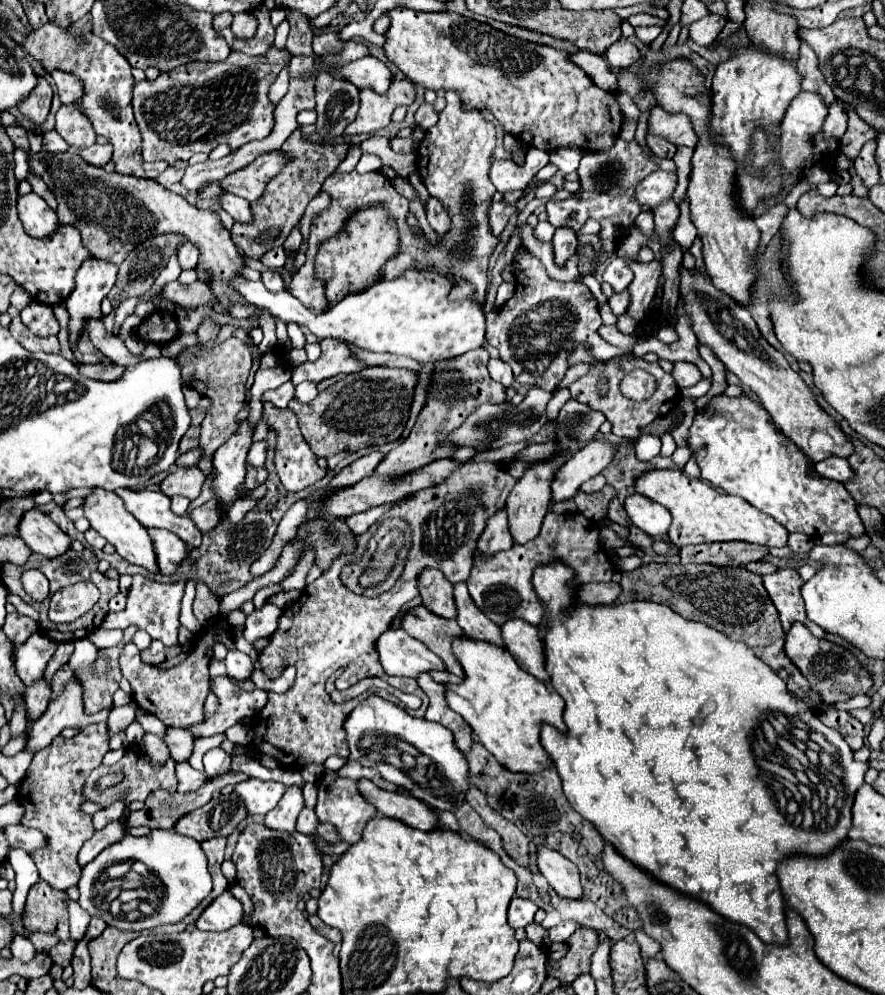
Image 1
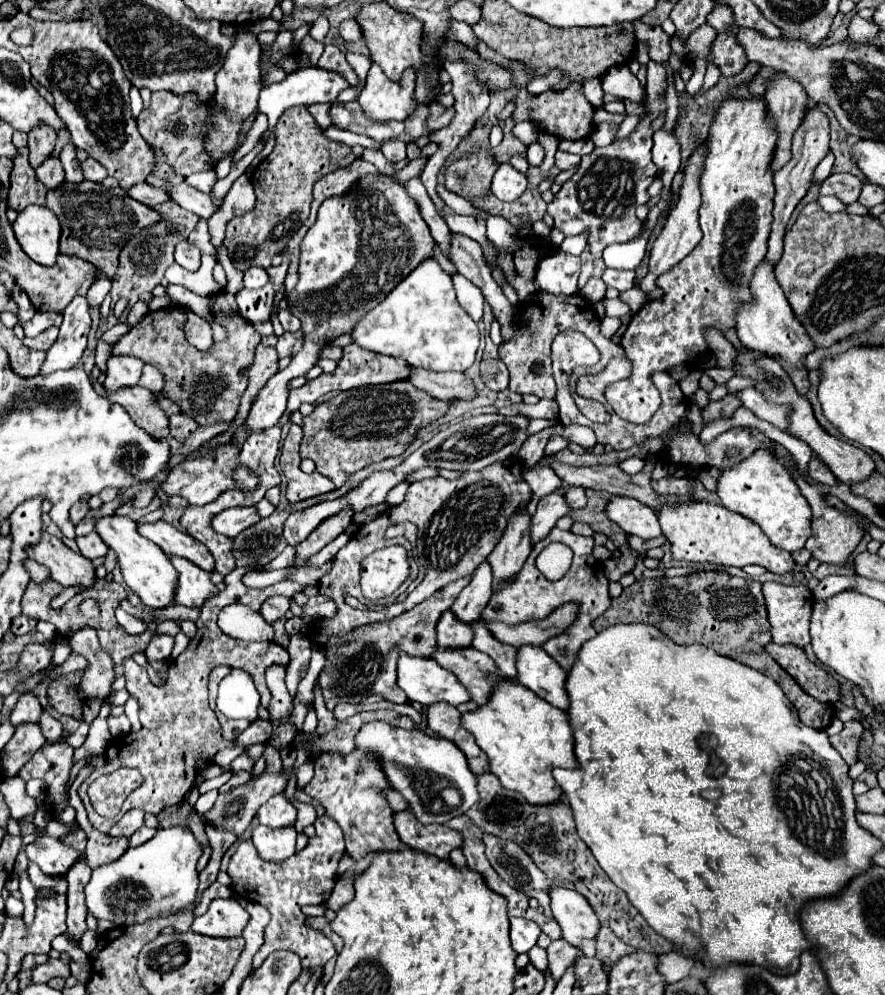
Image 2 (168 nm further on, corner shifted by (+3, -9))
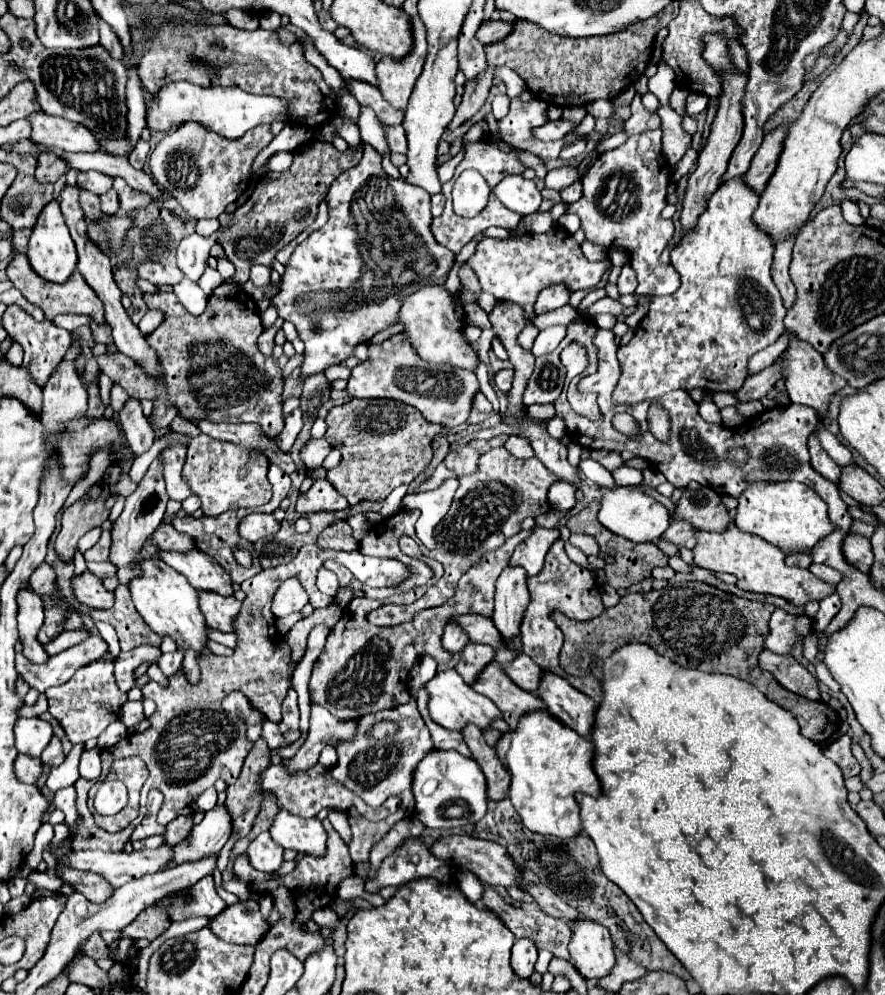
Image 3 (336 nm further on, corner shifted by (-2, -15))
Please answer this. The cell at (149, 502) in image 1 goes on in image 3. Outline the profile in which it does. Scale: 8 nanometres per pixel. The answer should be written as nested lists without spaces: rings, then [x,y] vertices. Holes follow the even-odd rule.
[[[190,549],[186,553],[176,551],[158,551],[164,563],[174,567],[178,573],[182,573],[194,589],[208,589],[216,591],[220,595],[230,597],[232,595],[232,583],[226,569],[218,565],[218,561],[200,549]]]

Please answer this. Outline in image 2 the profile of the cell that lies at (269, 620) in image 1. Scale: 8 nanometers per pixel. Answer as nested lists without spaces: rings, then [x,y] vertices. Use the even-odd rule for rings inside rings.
[[[275,595],[275,597],[269,597],[263,607],[261,607],[261,617],[267,621],[267,623],[273,623],[277,619],[281,619],[291,607],[291,597],[283,597],[283,595]]]

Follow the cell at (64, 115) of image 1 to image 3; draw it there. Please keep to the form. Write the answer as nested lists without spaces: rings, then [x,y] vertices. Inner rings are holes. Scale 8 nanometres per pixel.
[[[78,187],[78,189],[80,189],[80,207],[82,207],[84,215],[88,219],[100,219],[102,211],[100,211],[100,199],[98,199],[98,195],[86,191],[84,187]]]

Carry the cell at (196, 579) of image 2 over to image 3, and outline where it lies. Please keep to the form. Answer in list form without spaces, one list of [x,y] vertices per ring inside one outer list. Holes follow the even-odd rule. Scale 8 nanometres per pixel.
[[[198,591],[200,611],[208,627],[220,631],[232,631],[232,619],[240,611],[240,601],[234,597],[224,597],[214,591]]]

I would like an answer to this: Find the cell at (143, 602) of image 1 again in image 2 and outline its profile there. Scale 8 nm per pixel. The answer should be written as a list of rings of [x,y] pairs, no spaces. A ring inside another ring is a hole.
[[[155,635],[147,647],[147,659],[165,661],[165,659],[169,659],[171,649],[173,649],[173,637],[171,635]]]

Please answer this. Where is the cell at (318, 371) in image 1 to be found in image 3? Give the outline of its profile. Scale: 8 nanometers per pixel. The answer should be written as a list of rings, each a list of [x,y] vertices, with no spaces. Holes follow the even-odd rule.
[[[398,333],[392,335],[390,339],[386,339],[380,345],[370,345],[368,347],[368,359],[358,363],[348,379],[348,395],[350,397],[362,397],[362,399],[394,399],[394,401],[402,401],[408,403],[412,407],[416,407],[428,421],[432,423],[440,423],[450,427],[456,427],[460,423],[464,423],[468,419],[470,413],[470,405],[472,405],[472,397],[478,391],[478,379],[474,373],[470,371],[456,371],[454,367],[430,367],[430,363],[422,363],[422,359],[418,359],[418,355],[414,355],[414,349],[410,347],[410,343],[406,343],[406,335]]]

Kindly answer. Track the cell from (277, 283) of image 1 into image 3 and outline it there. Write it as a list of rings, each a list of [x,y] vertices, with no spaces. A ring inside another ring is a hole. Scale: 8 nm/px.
[[[254,265],[250,271],[250,281],[256,287],[268,287],[270,285],[270,269],[262,267],[262,265]]]

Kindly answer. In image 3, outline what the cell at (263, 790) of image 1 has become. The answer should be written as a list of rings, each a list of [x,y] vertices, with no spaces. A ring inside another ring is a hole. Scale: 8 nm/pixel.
[[[280,809],[270,825],[270,835],[284,849],[322,855],[326,849],[326,831],[318,819],[302,819]]]

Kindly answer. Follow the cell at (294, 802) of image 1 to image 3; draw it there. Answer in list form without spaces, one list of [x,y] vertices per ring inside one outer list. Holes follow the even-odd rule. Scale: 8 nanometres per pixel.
[[[268,831],[260,833],[248,847],[248,857],[250,857],[250,863],[258,869],[258,871],[266,871],[266,873],[272,873],[272,871],[278,871],[280,865],[284,863],[282,861],[282,855],[284,855],[284,849],[270,837]]]

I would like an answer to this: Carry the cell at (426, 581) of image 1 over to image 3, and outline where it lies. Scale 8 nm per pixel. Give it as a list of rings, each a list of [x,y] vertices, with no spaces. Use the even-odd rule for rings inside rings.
[[[468,641],[466,647],[460,651],[460,661],[454,669],[462,675],[462,679],[468,685],[472,685],[474,677],[478,677],[482,667],[486,663],[490,663],[494,659],[494,655],[496,655],[496,651],[490,645],[480,645],[480,643]]]

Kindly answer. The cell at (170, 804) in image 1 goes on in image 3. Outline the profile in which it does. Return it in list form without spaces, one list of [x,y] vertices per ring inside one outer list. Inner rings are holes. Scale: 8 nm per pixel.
[[[58,871],[58,875],[62,877],[64,883],[74,887],[78,893],[82,893],[92,903],[106,901],[114,891],[114,887],[110,887],[110,883],[98,873],[90,873],[90,871]]]

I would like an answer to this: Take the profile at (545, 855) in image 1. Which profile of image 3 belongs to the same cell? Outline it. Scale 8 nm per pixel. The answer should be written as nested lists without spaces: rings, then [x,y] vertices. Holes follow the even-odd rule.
[[[586,917],[572,921],[572,939],[568,945],[570,961],[586,979],[600,979],[614,965],[614,949],[610,931]]]

